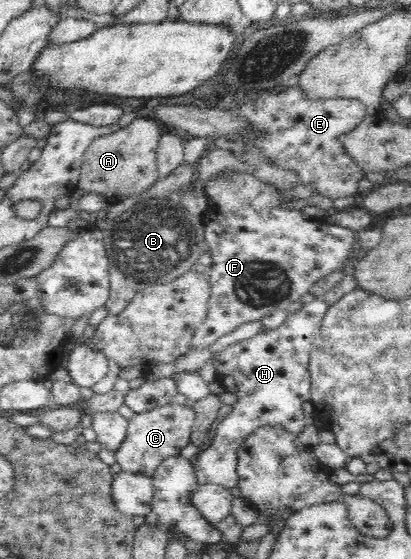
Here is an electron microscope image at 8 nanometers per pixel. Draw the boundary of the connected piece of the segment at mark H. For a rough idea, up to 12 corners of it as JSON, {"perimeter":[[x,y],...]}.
{"perimeter":[[330,306],[215,352],[237,395],[192,464],[198,483],[238,486],[240,444],[263,425],[298,435],[314,416],[308,364]]}

